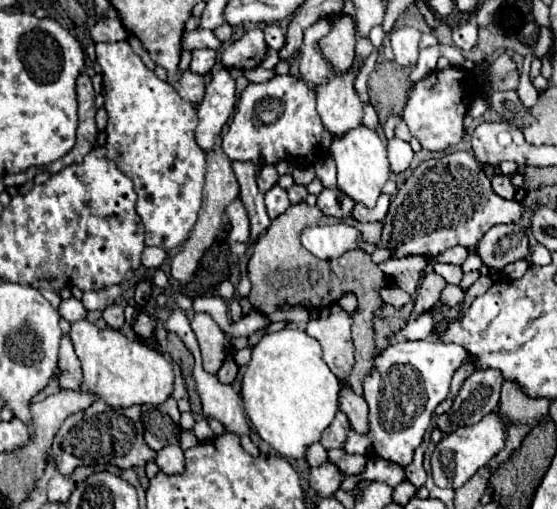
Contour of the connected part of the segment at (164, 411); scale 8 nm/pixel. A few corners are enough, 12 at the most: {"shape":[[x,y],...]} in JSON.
{"shape":[[176,400],[144,404],[144,440],[158,452],[178,444],[182,428]]}

